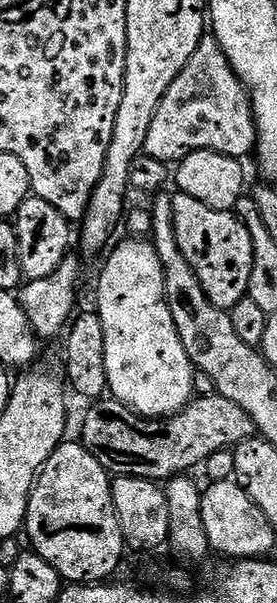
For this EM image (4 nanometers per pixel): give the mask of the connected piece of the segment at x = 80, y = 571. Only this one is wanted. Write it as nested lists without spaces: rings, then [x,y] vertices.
[[[62,441],[41,468],[29,508],[24,534],[29,534],[32,550],[53,566],[69,585],[101,585],[127,555],[125,538],[113,504],[110,472],[80,442]]]

